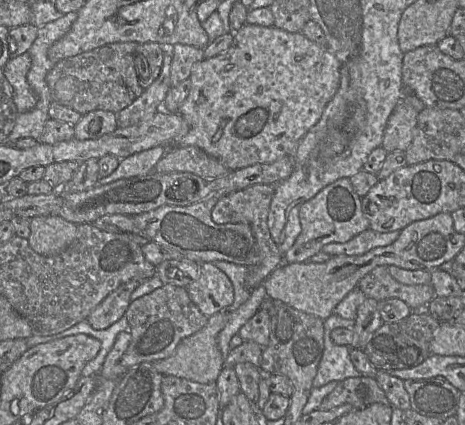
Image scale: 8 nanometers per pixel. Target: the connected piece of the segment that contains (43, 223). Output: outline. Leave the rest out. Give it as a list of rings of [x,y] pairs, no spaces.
[[[57,215],[36,216],[29,219],[30,247],[44,256],[53,256],[63,252],[74,240],[77,224]]]

